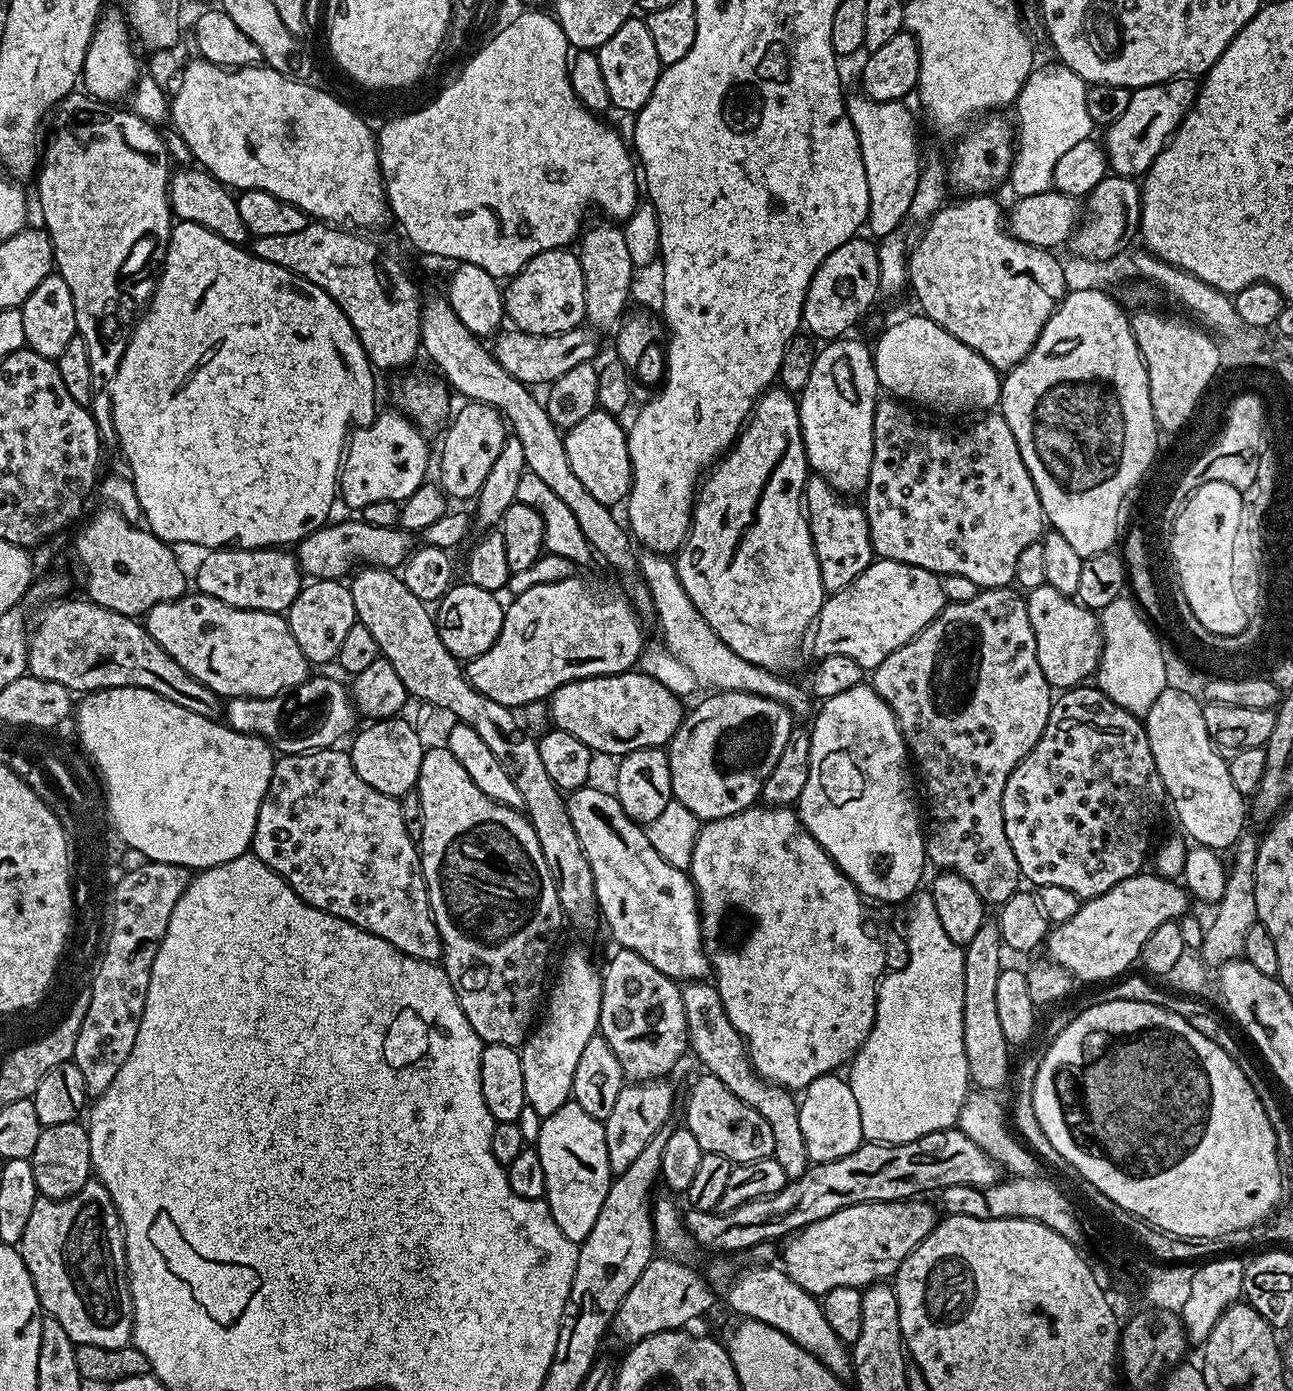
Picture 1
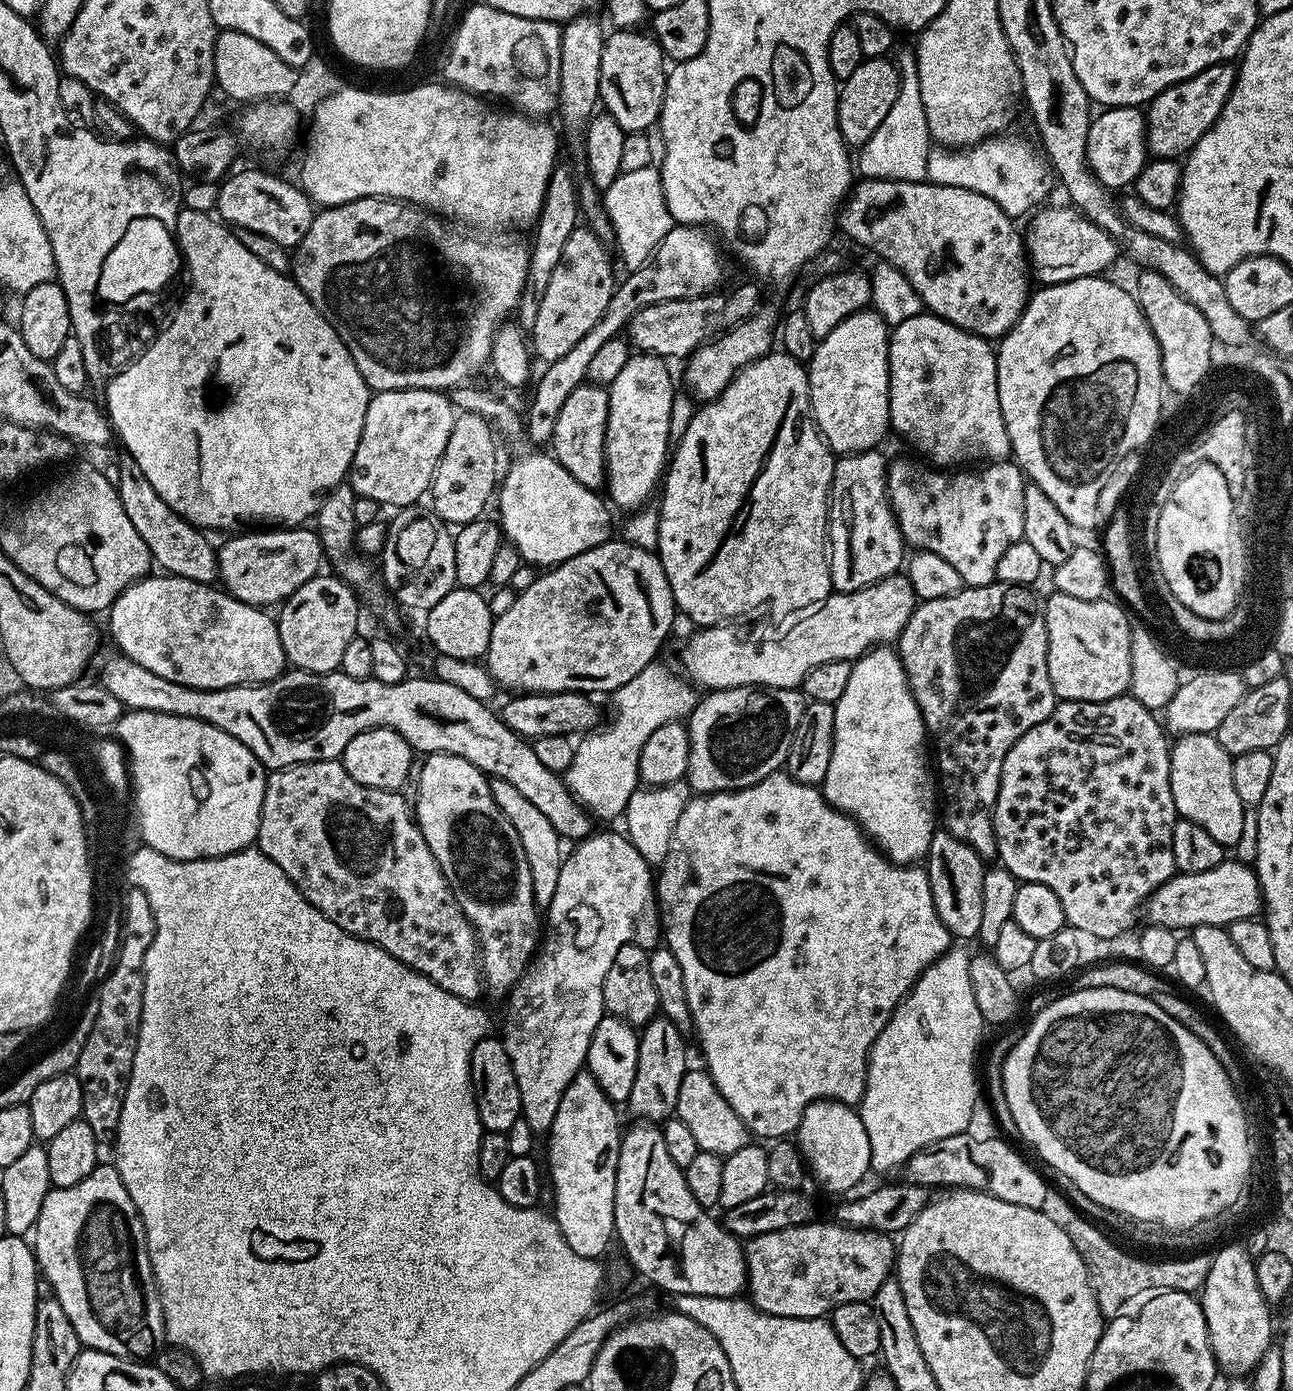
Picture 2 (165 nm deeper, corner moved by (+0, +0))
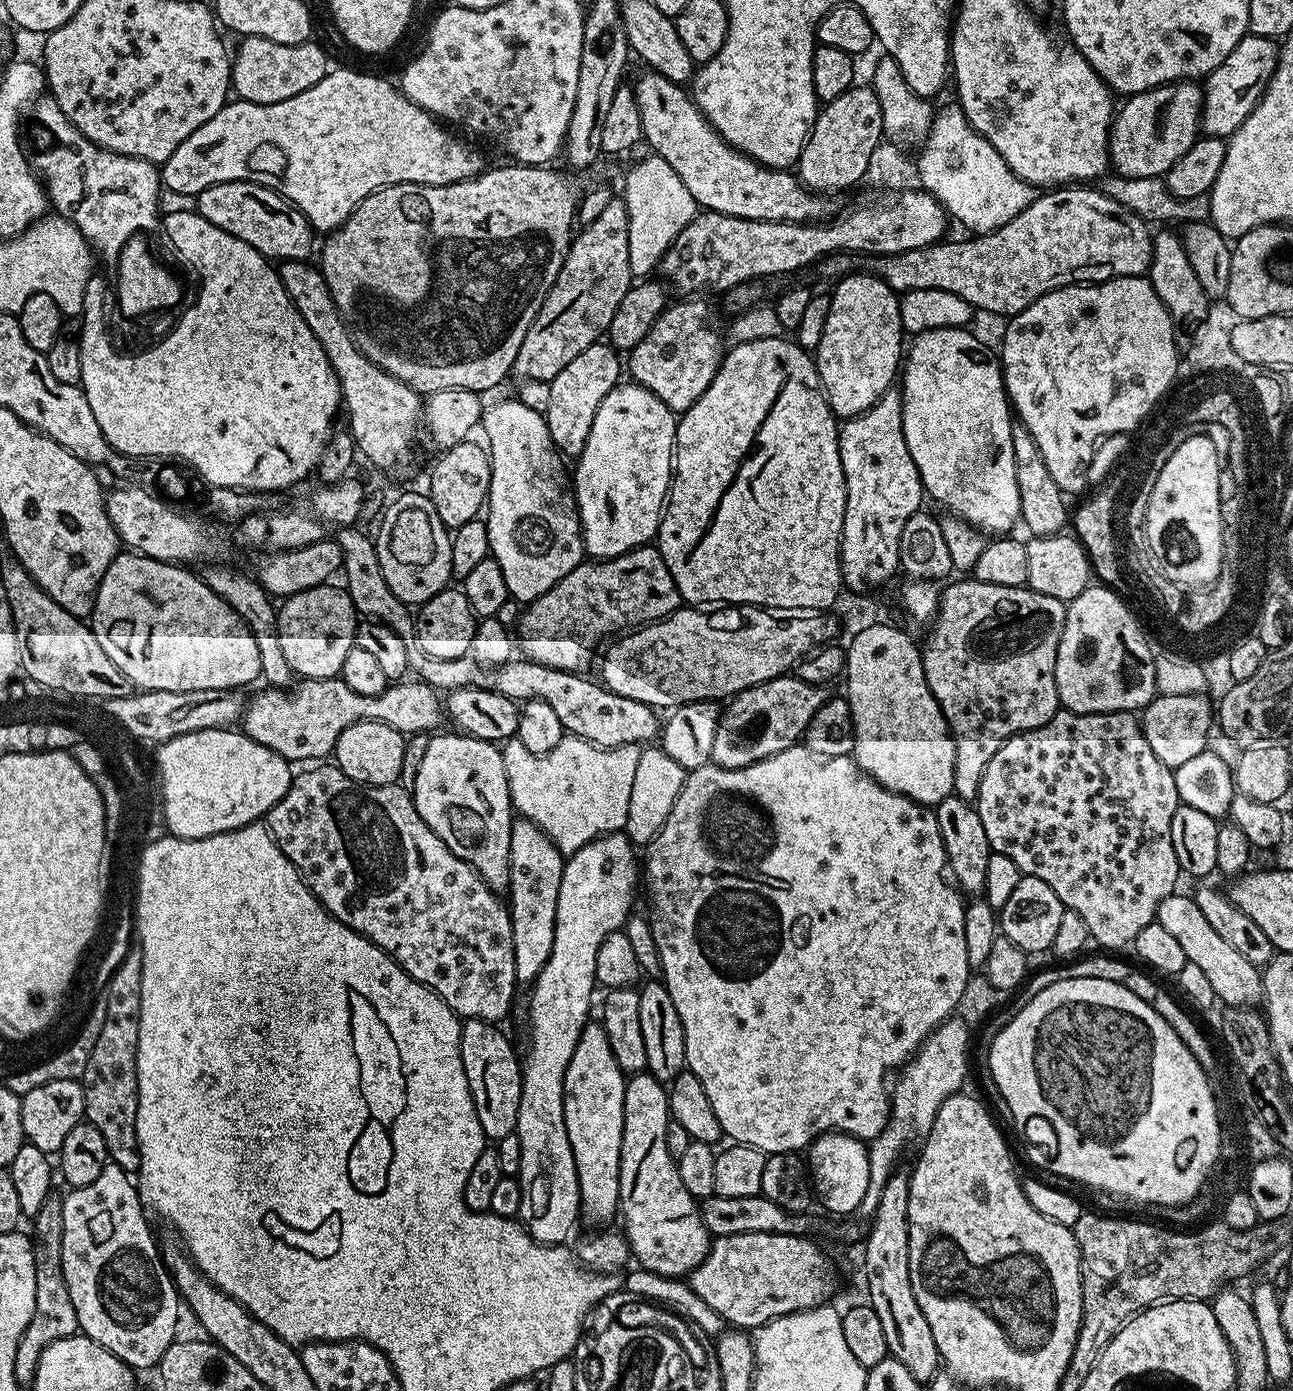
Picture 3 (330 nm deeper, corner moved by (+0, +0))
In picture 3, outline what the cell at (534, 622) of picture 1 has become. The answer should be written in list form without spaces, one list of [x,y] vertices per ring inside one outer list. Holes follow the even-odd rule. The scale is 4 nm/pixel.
[[[659,547],[636,548],[613,560],[581,562],[566,578],[523,609],[518,620],[518,629],[528,636],[523,655],[535,664],[580,674],[591,662],[592,651],[603,636],[611,637],[662,620],[681,604],[678,586],[670,570],[666,570]]]

